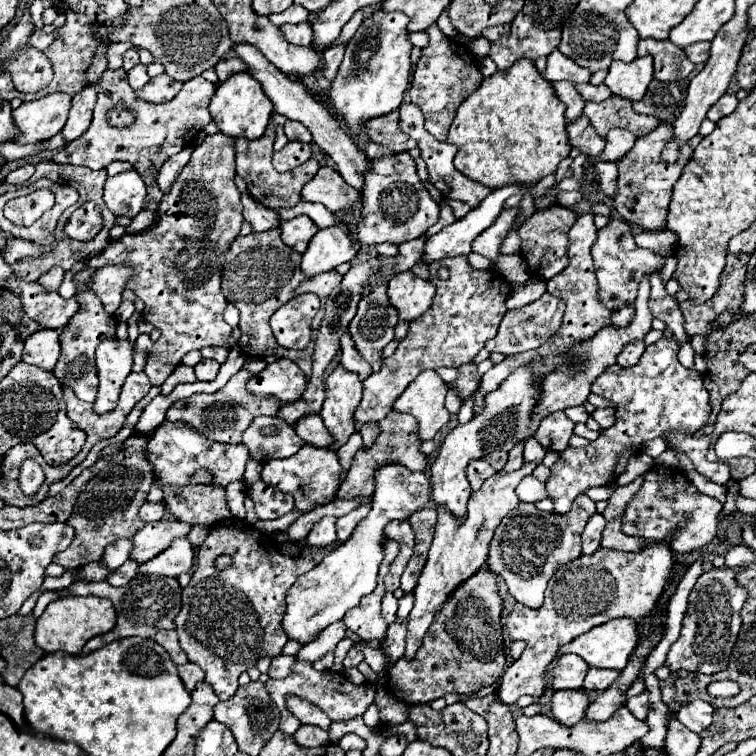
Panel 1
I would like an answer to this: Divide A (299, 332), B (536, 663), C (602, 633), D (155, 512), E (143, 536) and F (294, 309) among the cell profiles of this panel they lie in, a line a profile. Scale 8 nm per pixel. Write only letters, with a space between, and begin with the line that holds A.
A F
B
C
D
E

